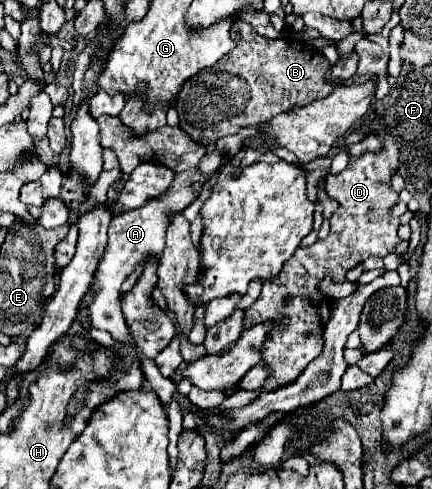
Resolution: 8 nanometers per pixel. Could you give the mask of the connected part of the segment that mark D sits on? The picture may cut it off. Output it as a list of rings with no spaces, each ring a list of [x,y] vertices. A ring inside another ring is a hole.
[[[382,117],[372,121],[370,133],[382,141],[382,149],[378,153],[364,151],[362,157],[350,157],[350,163],[344,171],[326,177],[326,193],[330,199],[338,201],[340,207],[330,217],[330,233],[326,239],[316,241],[304,251],[296,251],[294,257],[284,265],[282,277],[274,281],[266,281],[262,285],[260,297],[244,311],[244,329],[258,323],[272,323],[272,329],[260,349],[262,363],[268,365],[270,375],[266,383],[262,383],[264,391],[276,391],[288,383],[294,383],[298,375],[306,369],[310,361],[314,361],[322,353],[322,331],[332,315],[332,299],[328,299],[320,291],[320,281],[326,273],[332,273],[334,283],[346,281],[346,273],[368,259],[370,255],[386,257],[394,253],[400,243],[398,225],[400,219],[390,215],[390,209],[400,201],[398,193],[392,191],[390,179],[400,165],[400,151],[386,129]],[[290,295],[290,305],[284,307],[282,299]],[[288,317],[288,327],[282,325],[282,319]]]

